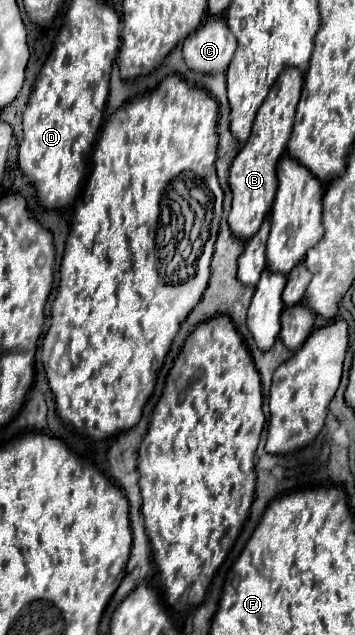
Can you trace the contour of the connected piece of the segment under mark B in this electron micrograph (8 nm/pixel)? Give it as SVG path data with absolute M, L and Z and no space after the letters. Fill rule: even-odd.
M286 69L282 77L278 77L276 85L272 85L266 101L258 109L252 133L248 143L236 155L236 161L230 169L230 189L232 189L232 211L228 217L230 231L238 239L250 239L258 233L264 217L270 213L278 179L276 179L276 165L284 155L284 145L292 133L296 105L302 91L302 75L298 69Z

